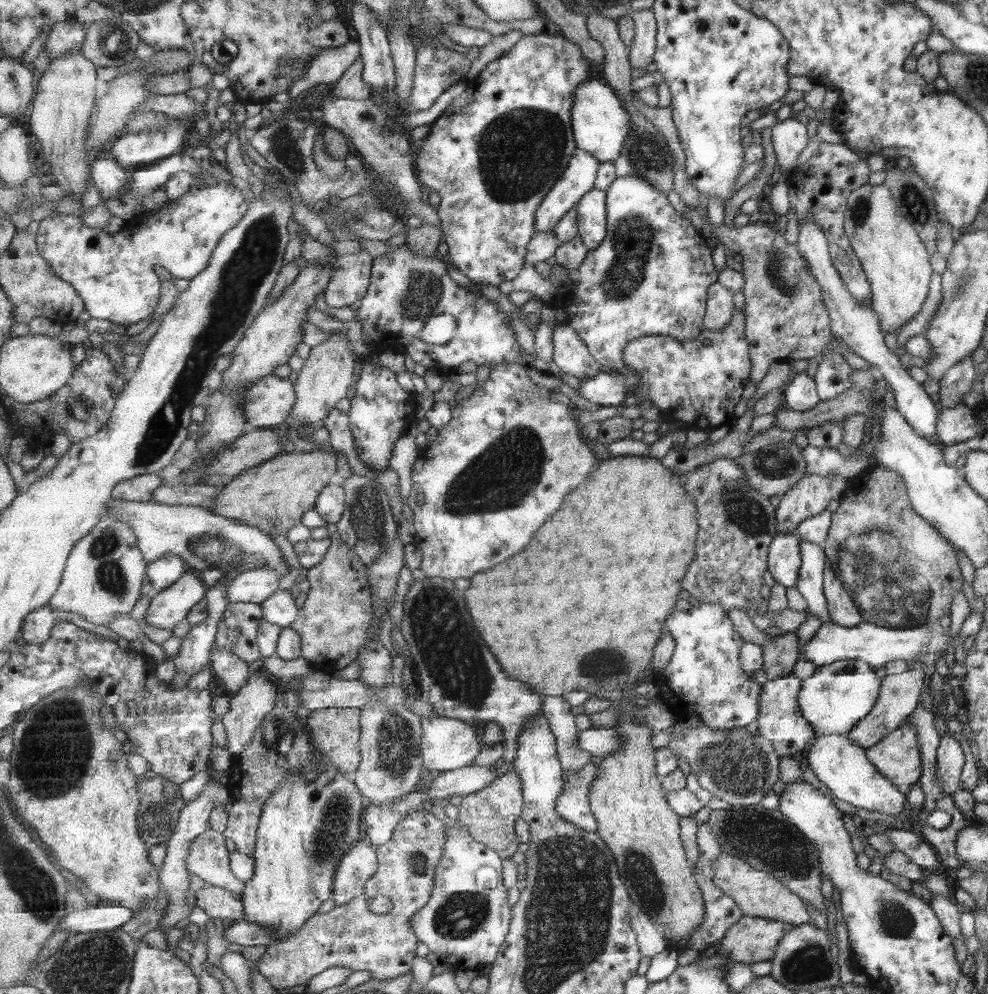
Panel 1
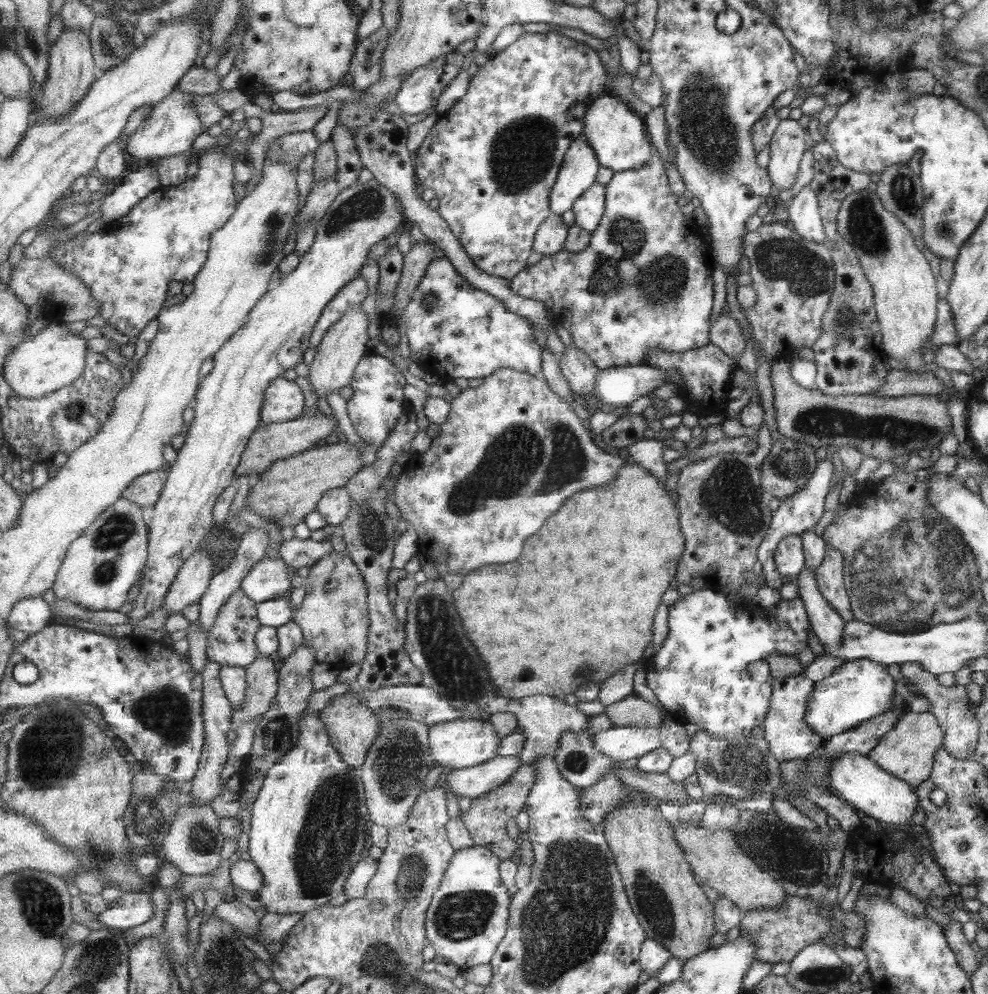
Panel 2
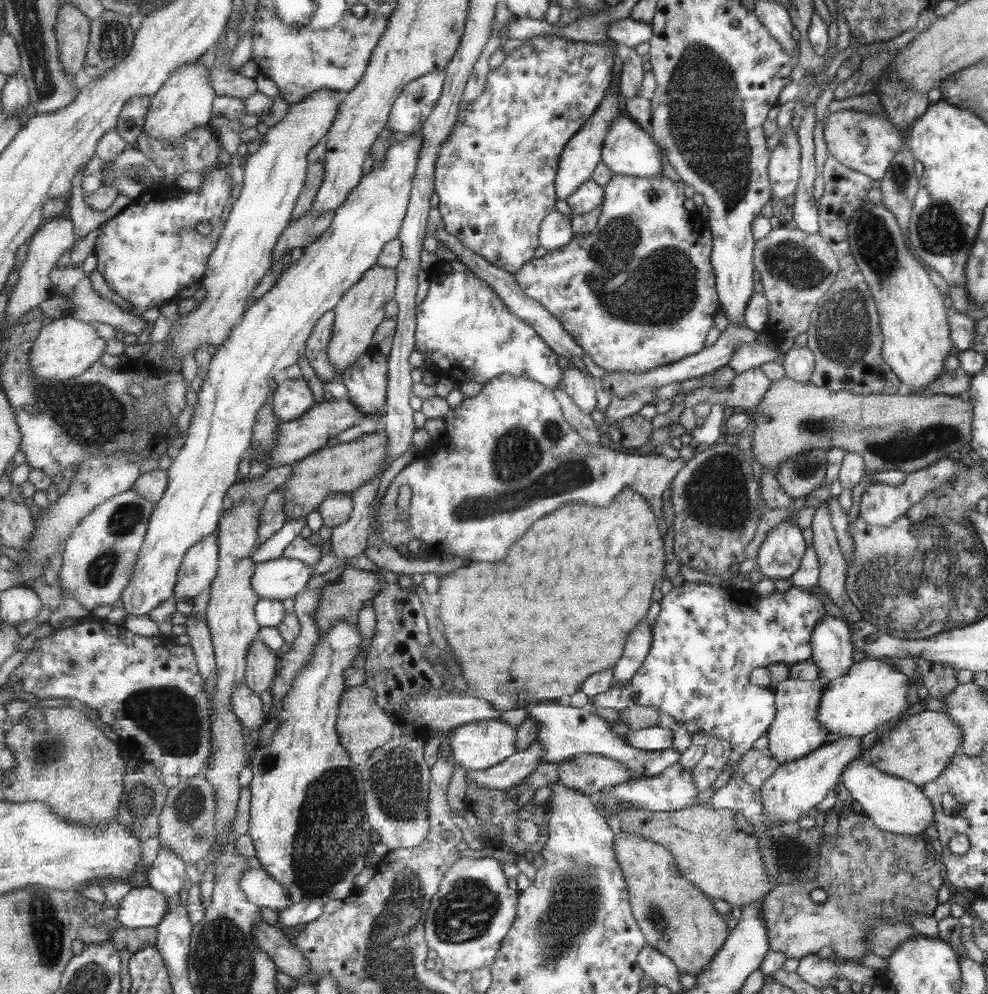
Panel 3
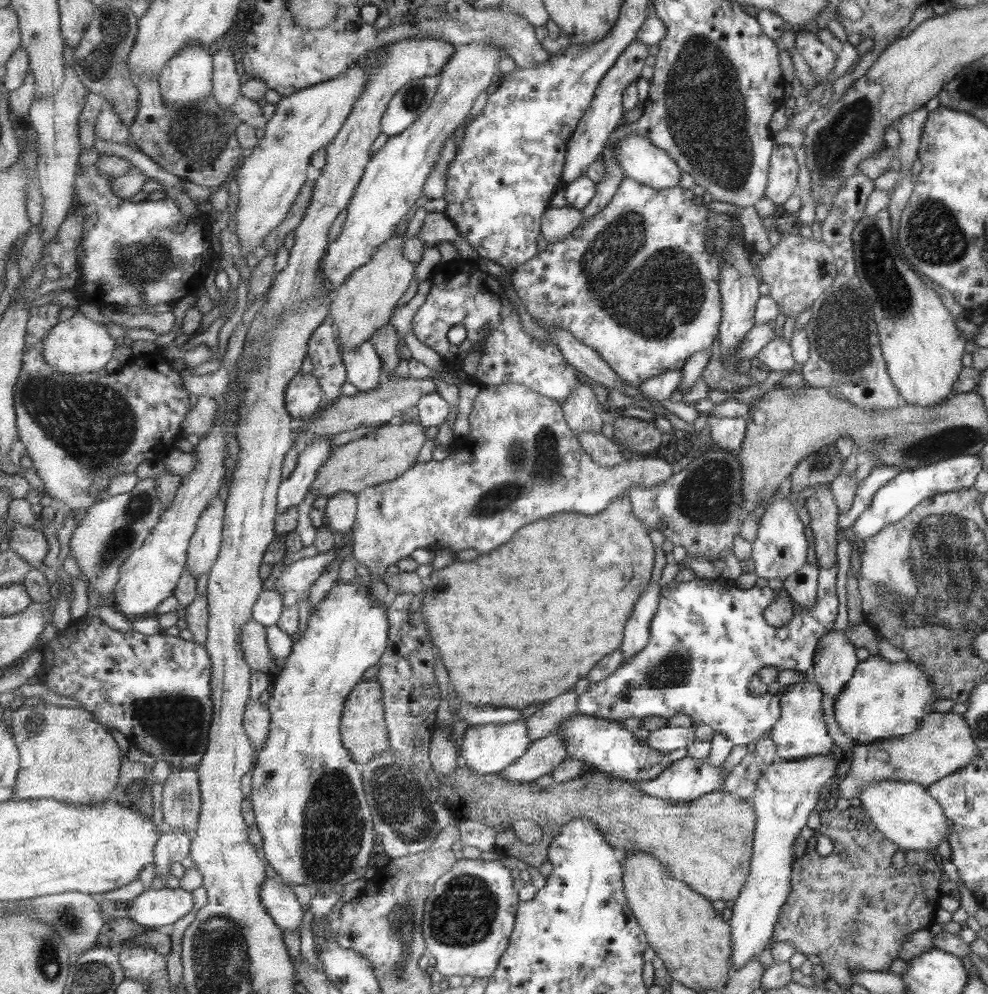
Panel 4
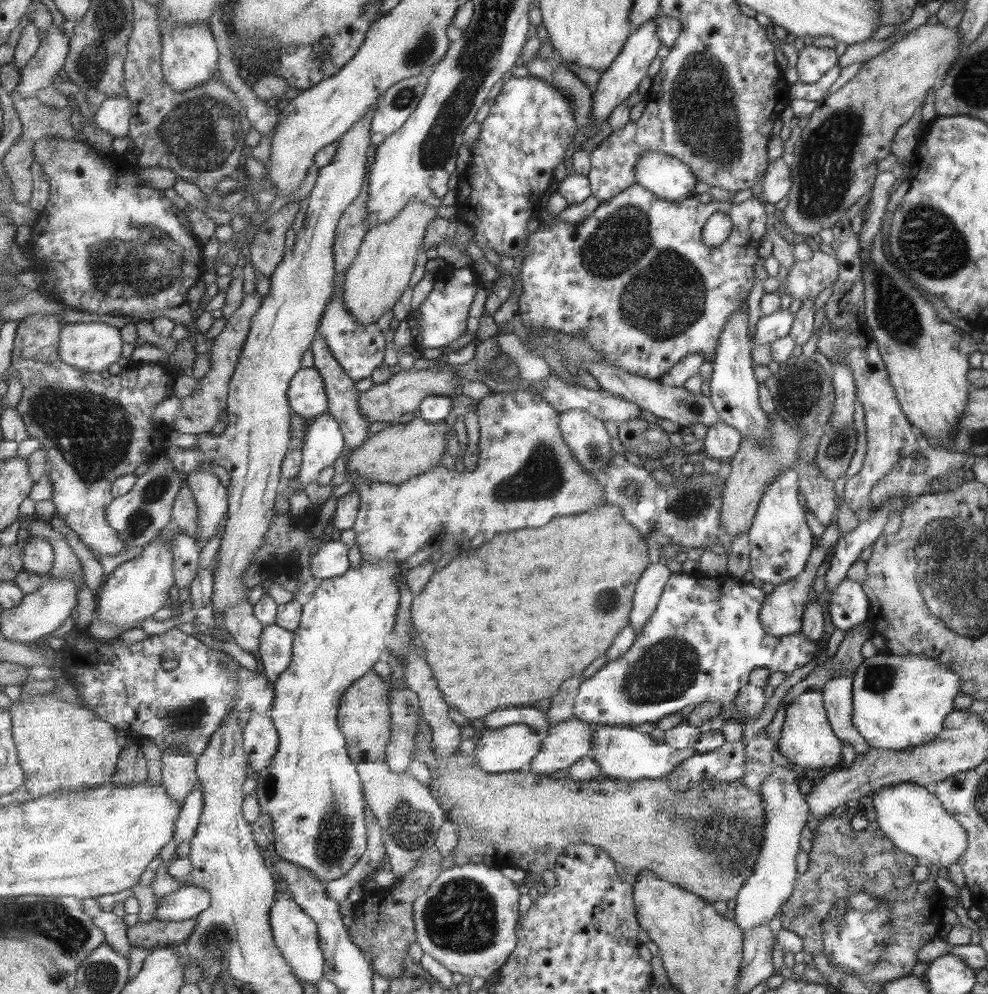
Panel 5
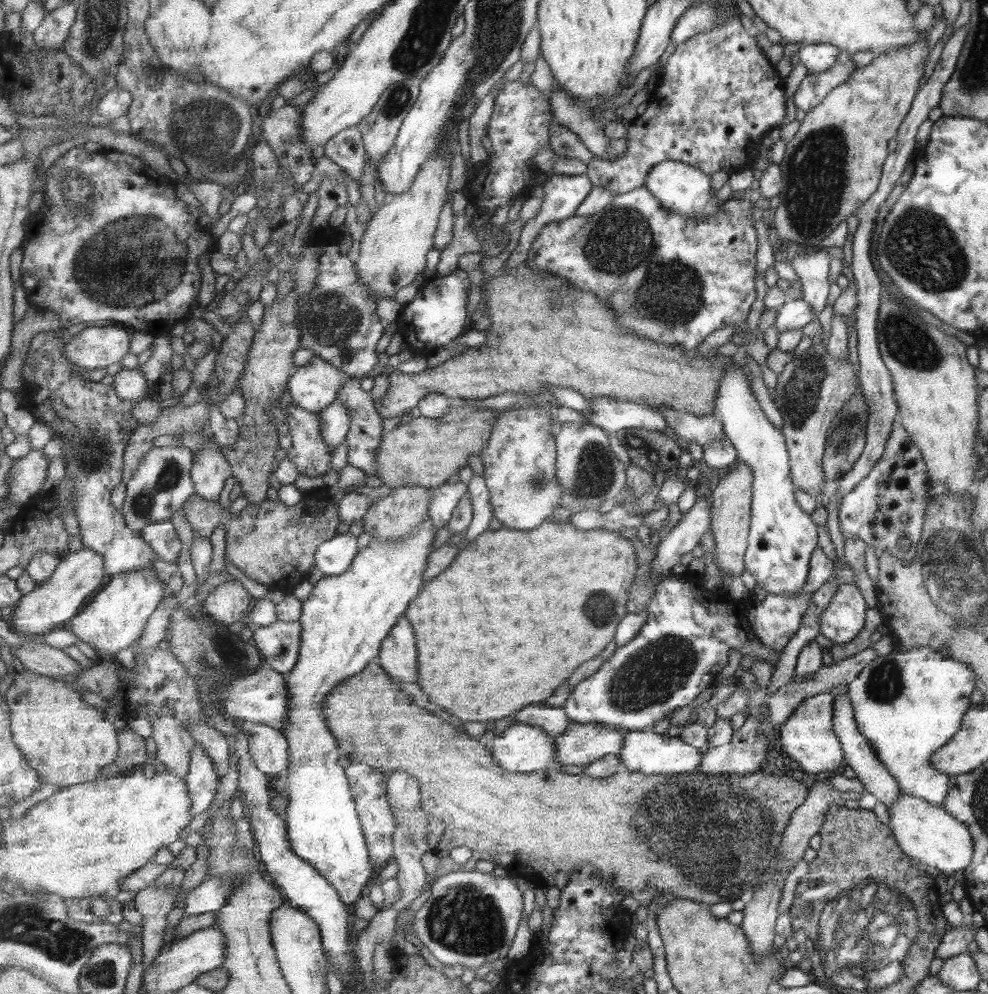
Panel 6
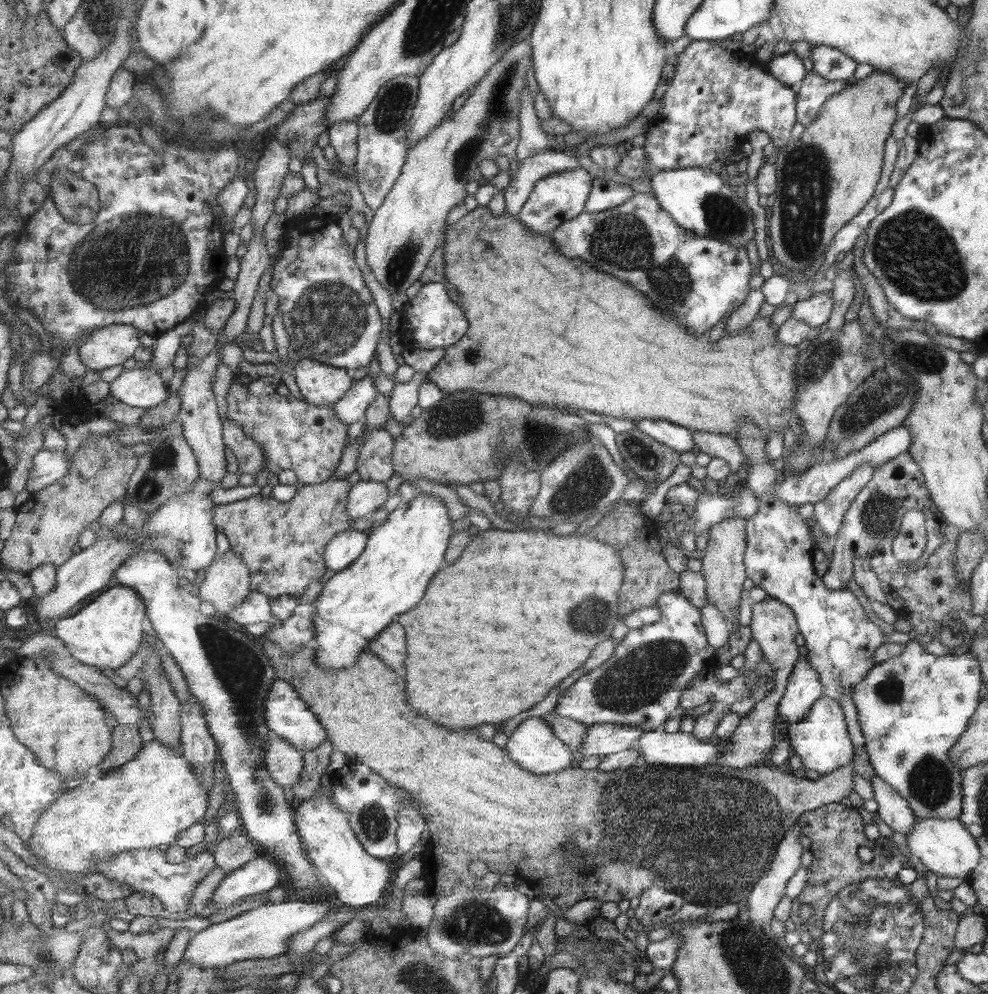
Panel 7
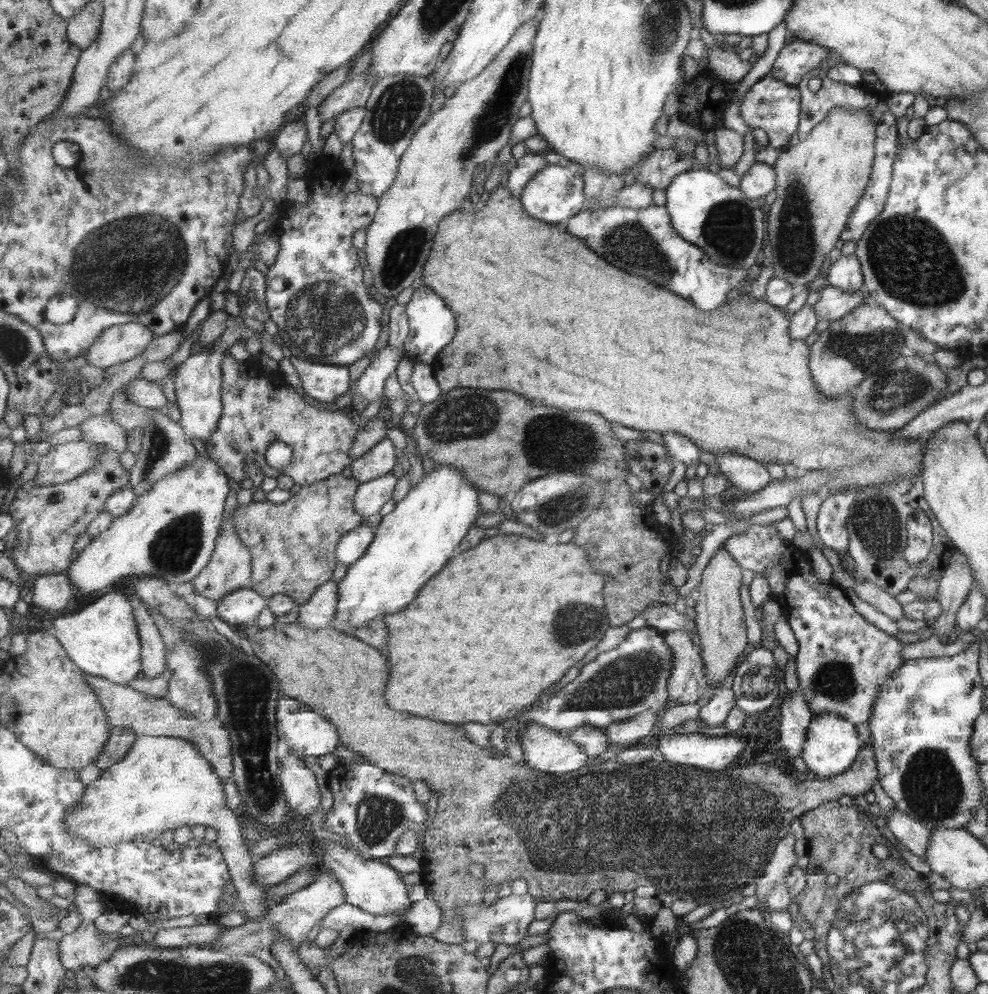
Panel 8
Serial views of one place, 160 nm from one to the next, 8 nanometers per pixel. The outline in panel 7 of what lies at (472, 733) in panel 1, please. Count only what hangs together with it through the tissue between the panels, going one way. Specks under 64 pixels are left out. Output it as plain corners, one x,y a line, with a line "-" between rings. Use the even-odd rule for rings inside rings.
529,717
520,723
508,738
505,748
509,752
509,756
516,760
521,768
537,776
561,772
571,766
575,766
576,760
579,758
556,735
553,727
541,717

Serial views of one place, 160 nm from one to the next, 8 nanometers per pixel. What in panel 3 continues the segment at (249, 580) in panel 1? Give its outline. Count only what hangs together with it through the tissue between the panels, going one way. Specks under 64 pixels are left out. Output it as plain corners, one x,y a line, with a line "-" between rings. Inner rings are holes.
283,556
256,563
252,585
260,599
282,601
305,592
311,576
313,568
302,560

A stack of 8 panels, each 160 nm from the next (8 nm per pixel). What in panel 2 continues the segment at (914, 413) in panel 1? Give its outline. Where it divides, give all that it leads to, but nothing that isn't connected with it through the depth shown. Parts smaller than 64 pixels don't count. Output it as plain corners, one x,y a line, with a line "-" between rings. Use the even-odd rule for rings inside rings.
806,185
786,204
789,226
801,238
823,243
825,233
822,229
815,193

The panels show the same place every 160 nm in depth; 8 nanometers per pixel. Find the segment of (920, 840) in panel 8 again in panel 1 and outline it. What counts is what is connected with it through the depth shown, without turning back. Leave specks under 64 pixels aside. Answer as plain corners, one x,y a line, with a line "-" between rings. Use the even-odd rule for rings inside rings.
800,540
799,578
795,587
807,604
806,611
822,623
829,621
822,593
822,572
825,567
826,558
822,548
807,540

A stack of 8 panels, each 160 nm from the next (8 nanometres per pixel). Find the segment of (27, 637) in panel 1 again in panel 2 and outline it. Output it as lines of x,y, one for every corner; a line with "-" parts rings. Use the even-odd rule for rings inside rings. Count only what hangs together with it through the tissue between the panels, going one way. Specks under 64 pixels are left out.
30,596
17,602
8,623
10,628
22,630
33,636
52,624
54,616
52,606
49,606
41,596

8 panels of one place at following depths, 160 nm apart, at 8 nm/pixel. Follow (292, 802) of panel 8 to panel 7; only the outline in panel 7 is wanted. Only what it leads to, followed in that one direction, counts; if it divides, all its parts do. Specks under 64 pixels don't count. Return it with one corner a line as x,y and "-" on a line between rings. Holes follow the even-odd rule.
273,733
265,743
265,764
273,780
290,789
303,772
303,753
291,741

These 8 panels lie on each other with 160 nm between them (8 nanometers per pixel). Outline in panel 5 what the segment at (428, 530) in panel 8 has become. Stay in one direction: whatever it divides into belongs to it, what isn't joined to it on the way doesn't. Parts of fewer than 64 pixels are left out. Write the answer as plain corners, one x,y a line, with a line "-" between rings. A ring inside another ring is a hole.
365,560
361,562
359,567
351,567
343,576
318,582
318,587
313,592
313,597
304,602
301,624
294,632
294,655
291,664
274,684
276,695
270,713
280,736
279,750
277,750
273,762
266,766
265,770
260,770
253,774
257,779
254,791
256,792
261,812
269,814
270,818
272,818
273,832
271,839
276,854
293,864
297,864
297,866
310,870
324,884
331,880
343,878
368,850
369,831
366,820
367,800
364,793
364,782
361,780
358,764
355,764
352,756
349,754
348,745
346,744
347,739
340,727
340,706
348,688
353,686
356,680
364,678
369,671
373,670
377,662
386,658
389,639
394,632
401,606
398,580
406,574
406,571
401,570
399,567
400,564
401,562
395,562
394,560
380,560
376,564
371,564

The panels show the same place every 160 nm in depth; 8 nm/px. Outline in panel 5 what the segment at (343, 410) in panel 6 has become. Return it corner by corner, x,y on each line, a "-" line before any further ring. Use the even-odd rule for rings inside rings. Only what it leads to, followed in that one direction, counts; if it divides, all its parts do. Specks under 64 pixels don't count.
330,412
314,418
303,439
303,466
296,477
301,487
311,485
325,468
333,467
343,456
345,446
342,428

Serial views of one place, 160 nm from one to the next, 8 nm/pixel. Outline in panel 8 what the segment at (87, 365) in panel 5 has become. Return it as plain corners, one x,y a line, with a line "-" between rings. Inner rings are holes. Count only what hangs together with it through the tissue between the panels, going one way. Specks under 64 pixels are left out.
140,322
120,324
104,330
84,358
88,364
106,370
145,352
154,336
154,332

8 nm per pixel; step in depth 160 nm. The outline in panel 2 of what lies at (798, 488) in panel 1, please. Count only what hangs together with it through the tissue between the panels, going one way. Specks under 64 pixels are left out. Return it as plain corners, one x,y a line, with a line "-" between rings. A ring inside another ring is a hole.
820,454
818,464
813,472
811,478
809,478
806,486
801,488
801,491
795,492
792,496
789,496
781,500
779,507
774,511
772,527
769,528
765,539
761,541
761,545
758,550
758,560
761,564
761,572
763,582
762,584
772,588
773,590
779,589
782,585
780,574
777,572
774,563
774,551
777,544
781,539
790,535
801,535
805,531
812,530
817,524
819,518
823,515
823,501
829,491
835,486
833,465
830,461
831,456
826,457

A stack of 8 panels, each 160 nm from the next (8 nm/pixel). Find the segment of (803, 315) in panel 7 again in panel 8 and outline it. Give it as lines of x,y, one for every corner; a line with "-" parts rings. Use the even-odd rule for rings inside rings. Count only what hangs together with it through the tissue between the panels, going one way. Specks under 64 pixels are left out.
831,285
821,288
819,300
812,305
817,320
833,322
865,300
862,289
855,292
841,292

